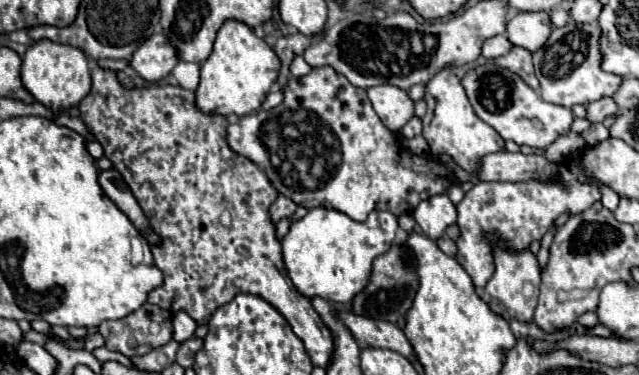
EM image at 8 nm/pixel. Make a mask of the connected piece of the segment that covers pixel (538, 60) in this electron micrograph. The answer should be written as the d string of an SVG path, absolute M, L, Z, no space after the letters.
M567 21L567 25L553 29L547 43L533 53L535 75L541 83L541 97L547 103L555 103L561 107L587 105L601 97L609 97L621 83L621 77L613 73L605 73L599 69L599 25L585 23L579 25L575 21Z

